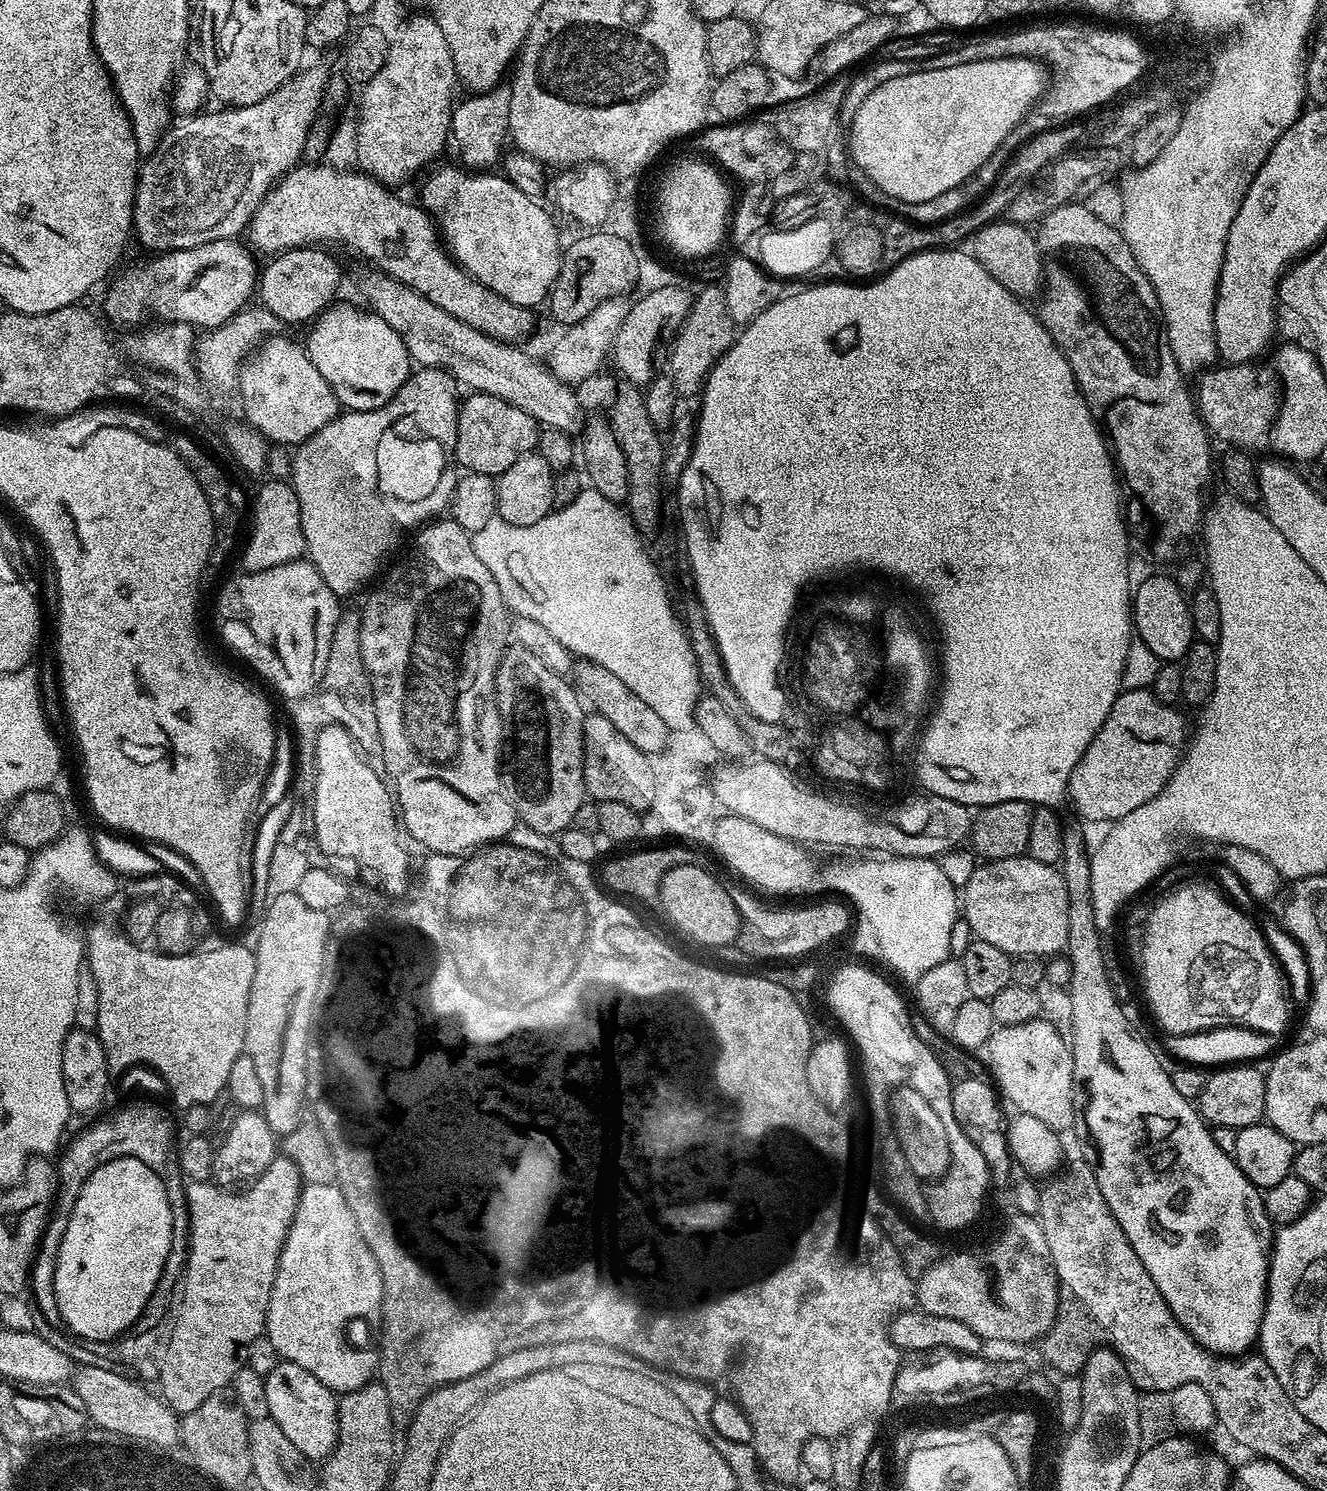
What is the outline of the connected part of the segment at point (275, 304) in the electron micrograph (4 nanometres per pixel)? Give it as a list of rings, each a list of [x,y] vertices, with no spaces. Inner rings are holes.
[[[305,246],[273,255],[258,276],[258,300],[260,296],[262,307],[285,325],[315,321],[337,299],[336,287],[340,284],[340,264],[328,252],[331,251],[320,246]]]

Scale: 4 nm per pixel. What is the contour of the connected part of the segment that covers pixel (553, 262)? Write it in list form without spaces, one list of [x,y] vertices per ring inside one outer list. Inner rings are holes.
[[[448,164],[438,169],[421,186],[419,203],[425,212],[438,221],[438,232],[447,251],[473,280],[518,306],[535,309],[536,304],[549,299],[552,284],[560,272],[562,243],[551,214],[539,204],[539,199],[518,190],[518,186],[514,186],[507,176],[491,176],[493,173],[488,170],[472,171],[464,166],[459,167]]]

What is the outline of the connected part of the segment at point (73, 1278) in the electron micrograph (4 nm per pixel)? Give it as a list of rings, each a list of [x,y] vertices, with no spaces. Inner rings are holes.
[[[120,1157],[98,1166],[85,1180],[84,1184],[75,1193],[76,1201],[72,1204],[72,1213],[68,1216],[68,1225],[63,1225],[61,1238],[54,1248],[54,1263],[52,1264],[53,1292],[57,1296],[57,1310],[60,1311],[60,1319],[63,1326],[69,1328],[71,1335],[85,1336],[85,1341],[111,1341],[117,1334],[124,1334],[135,1325],[143,1315],[149,1301],[157,1295],[161,1287],[160,1275],[164,1272],[164,1263],[172,1252],[172,1204],[168,1201],[168,1192],[160,1181],[161,1173],[157,1169],[149,1167],[146,1162],[140,1162],[138,1158]]]

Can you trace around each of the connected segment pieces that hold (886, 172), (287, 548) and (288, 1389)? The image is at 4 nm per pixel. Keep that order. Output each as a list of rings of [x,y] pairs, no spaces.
[[[1002,56],[966,60],[962,65],[944,70],[925,70],[893,78],[866,98],[850,123],[852,156],[857,166],[885,192],[885,197],[902,204],[925,204],[947,197],[963,180],[970,179],[1027,118],[1028,111],[1041,103],[1050,84],[1043,67],[1036,58]]]
[[[268,480],[256,492],[256,501],[252,504],[252,533],[248,536],[248,545],[244,548],[244,572],[261,572],[274,566],[282,566],[291,560],[299,560],[305,555],[302,536],[302,518],[299,517],[299,502],[291,483],[280,480]]]
[[[277,1362],[268,1376],[264,1377],[266,1386],[266,1406],[268,1415],[278,1426],[282,1426],[282,1434],[302,1450],[302,1454],[310,1462],[323,1462],[334,1450],[338,1438],[338,1396],[332,1389],[326,1387],[310,1370],[302,1370],[302,1366],[287,1362]]]

